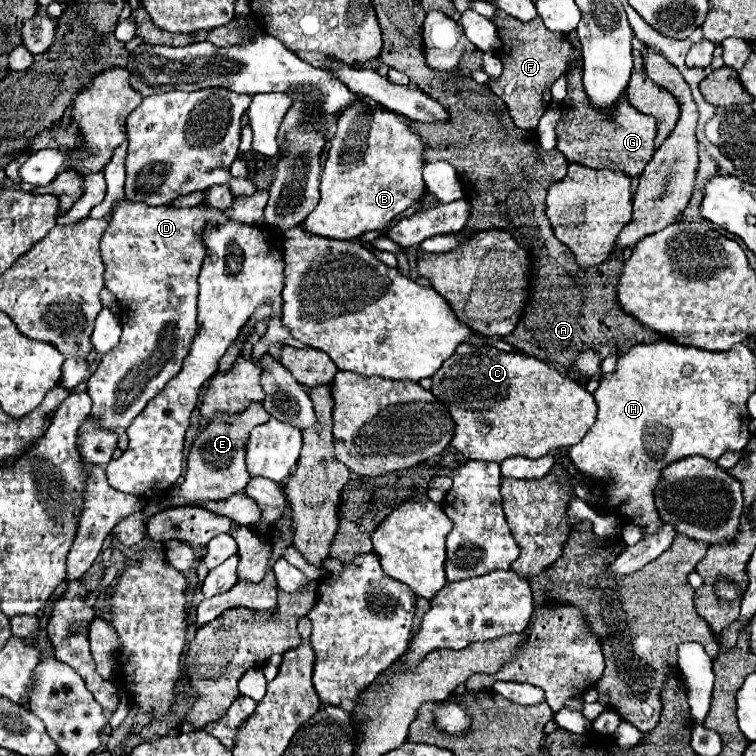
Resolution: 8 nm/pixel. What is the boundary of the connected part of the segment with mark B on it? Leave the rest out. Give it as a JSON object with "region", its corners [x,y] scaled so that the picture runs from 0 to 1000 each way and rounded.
{"region":[[[481,132],[468,135],[447,156],[447,172],[437,188],[434,209],[423,235],[426,262],[399,296],[402,304],[413,310],[444,317],[468,317],[487,304],[505,307],[516,299],[519,291],[524,291],[537,275],[550,270],[563,254],[558,238],[558,220],[563,217],[558,201],[563,196],[563,188],[556,183],[550,169],[540,161],[484,161],[481,140]]]}

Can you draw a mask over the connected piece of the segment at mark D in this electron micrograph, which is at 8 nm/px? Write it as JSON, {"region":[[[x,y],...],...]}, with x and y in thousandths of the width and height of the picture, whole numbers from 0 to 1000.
{"region":[[[341,251],[328,262],[312,262],[310,272],[299,280],[270,272],[201,275],[172,265],[151,272],[143,302],[132,317],[132,331],[140,349],[140,381],[153,389],[159,402],[161,447],[119,497],[116,524],[124,532],[122,556],[132,566],[156,574],[161,597],[169,591],[167,566],[220,505],[241,489],[241,479],[259,444],[262,362],[272,339],[272,328],[265,320],[270,296],[291,296],[299,294],[299,288],[310,288],[323,296],[347,299],[352,267],[354,254]]]}

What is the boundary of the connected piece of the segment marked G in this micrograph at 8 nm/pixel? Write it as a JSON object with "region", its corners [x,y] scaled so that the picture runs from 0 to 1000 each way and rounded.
{"region":[[[754,85],[749,103],[751,103],[751,127],[743,138],[738,138],[743,153],[735,164],[735,185],[738,185],[735,196],[751,209],[751,214],[765,214],[780,222],[823,225],[836,235],[847,233],[865,204],[868,159],[836,143],[825,122],[820,127],[820,140],[815,140],[815,156],[804,161],[804,156],[799,156],[794,146],[783,146],[783,138],[778,135],[778,127],[772,124],[770,87]]]}

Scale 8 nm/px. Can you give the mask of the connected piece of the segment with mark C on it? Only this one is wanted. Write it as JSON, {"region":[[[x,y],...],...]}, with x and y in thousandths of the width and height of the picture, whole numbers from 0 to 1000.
{"region":[[[608,455],[603,468],[598,468],[598,474],[593,474],[593,479],[587,479],[587,484],[582,484],[582,489],[571,497],[571,521],[587,532],[603,561],[593,595],[608,598],[619,608],[646,608],[659,614],[675,603],[688,601],[714,606],[733,593],[754,593],[765,587],[788,558],[791,545],[786,524],[759,500],[712,474],[688,466],[664,466],[653,458]]]}

